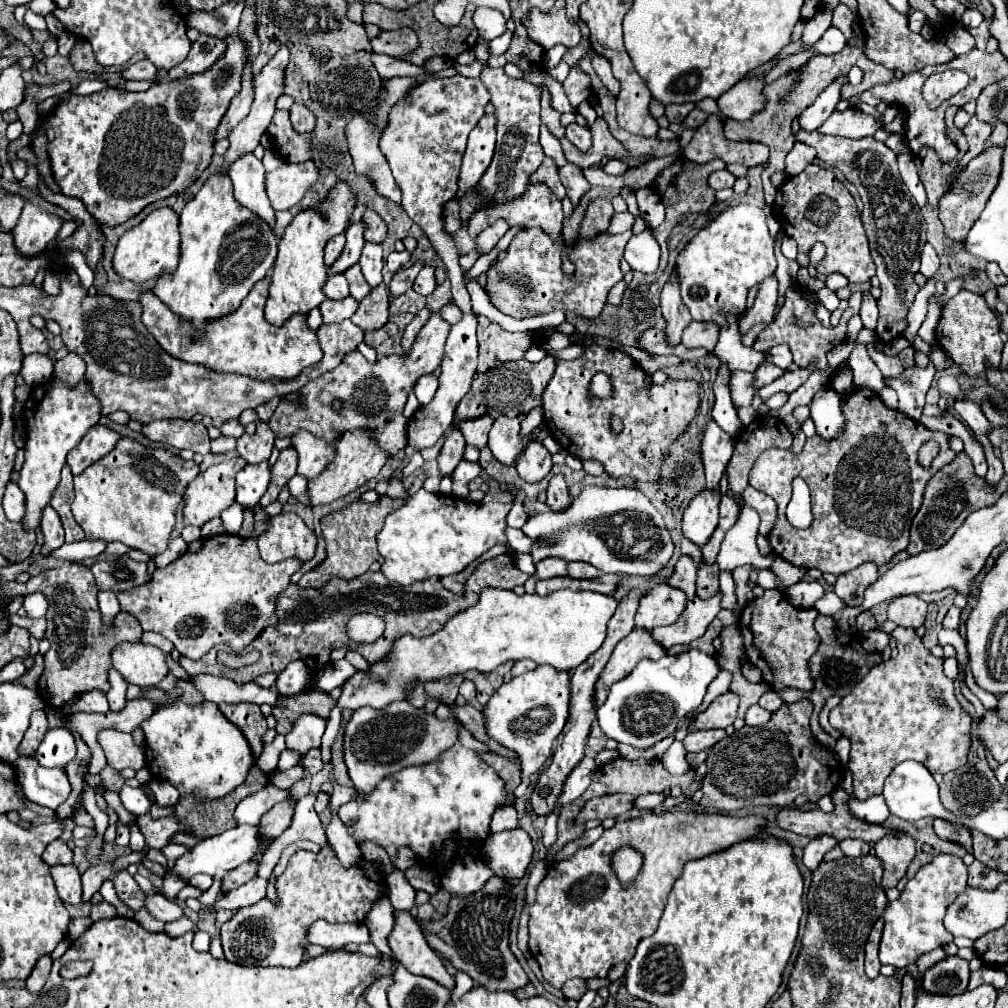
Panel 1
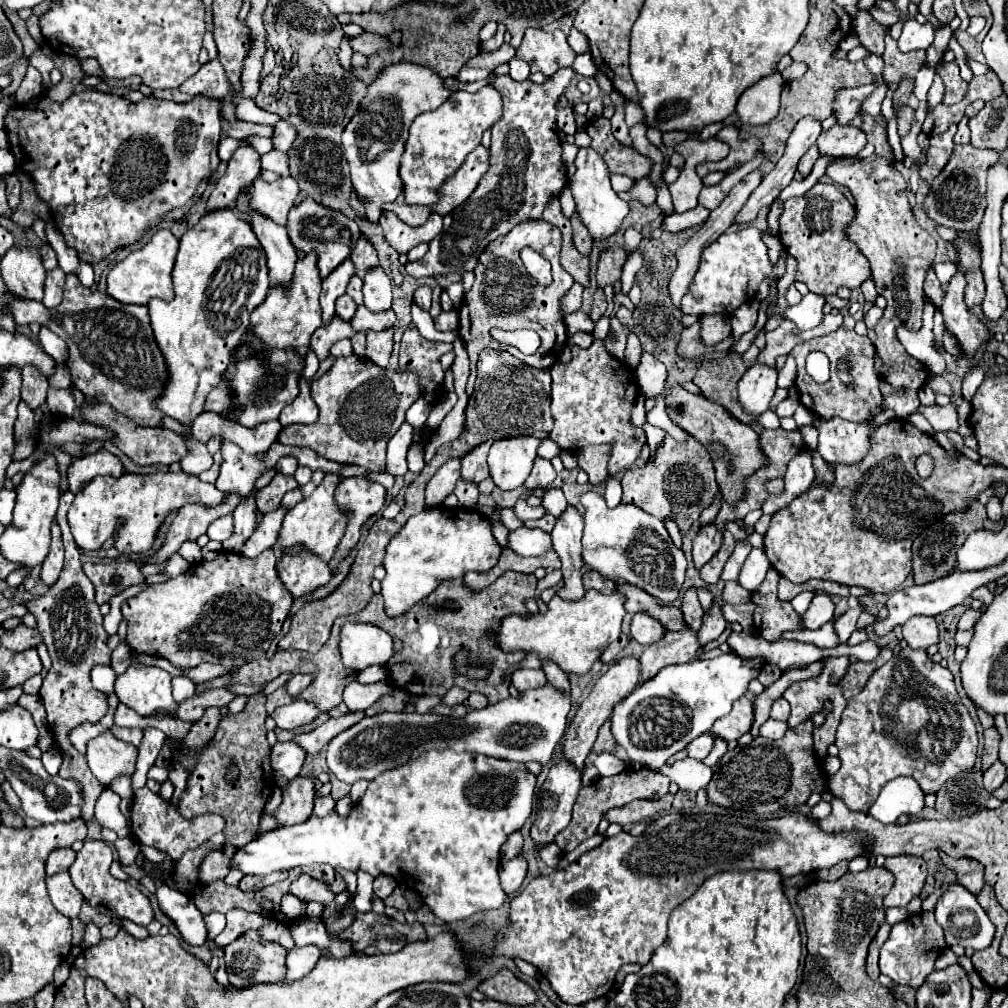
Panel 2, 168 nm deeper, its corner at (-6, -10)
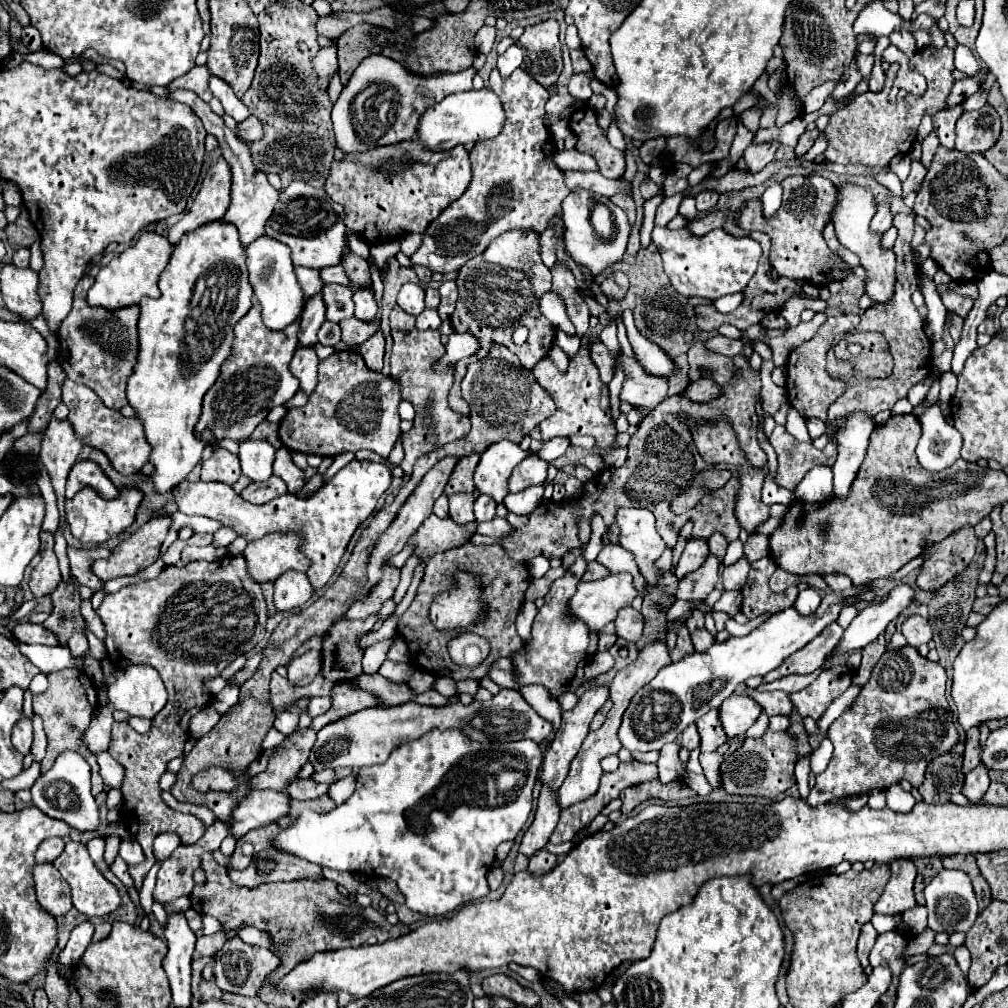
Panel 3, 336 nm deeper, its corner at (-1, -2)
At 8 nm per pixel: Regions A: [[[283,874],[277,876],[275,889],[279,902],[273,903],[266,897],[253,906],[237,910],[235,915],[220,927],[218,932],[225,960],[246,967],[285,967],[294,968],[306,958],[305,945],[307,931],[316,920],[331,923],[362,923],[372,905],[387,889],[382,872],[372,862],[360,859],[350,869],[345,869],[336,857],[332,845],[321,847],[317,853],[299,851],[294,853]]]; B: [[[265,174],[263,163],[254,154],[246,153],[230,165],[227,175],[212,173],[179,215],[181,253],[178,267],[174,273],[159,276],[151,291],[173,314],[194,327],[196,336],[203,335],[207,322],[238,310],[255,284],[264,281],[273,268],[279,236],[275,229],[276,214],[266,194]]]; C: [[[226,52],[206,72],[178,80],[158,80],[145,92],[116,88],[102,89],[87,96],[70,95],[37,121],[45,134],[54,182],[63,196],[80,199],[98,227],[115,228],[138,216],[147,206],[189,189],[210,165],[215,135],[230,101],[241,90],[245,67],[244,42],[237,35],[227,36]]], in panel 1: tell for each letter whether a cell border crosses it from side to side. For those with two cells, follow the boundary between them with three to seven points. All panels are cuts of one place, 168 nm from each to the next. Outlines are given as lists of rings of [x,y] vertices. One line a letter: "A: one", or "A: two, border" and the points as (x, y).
A: one
B: two, border (227, 175), (232, 184), (233, 196), (242, 205), (261, 217), (275, 231)
C: one

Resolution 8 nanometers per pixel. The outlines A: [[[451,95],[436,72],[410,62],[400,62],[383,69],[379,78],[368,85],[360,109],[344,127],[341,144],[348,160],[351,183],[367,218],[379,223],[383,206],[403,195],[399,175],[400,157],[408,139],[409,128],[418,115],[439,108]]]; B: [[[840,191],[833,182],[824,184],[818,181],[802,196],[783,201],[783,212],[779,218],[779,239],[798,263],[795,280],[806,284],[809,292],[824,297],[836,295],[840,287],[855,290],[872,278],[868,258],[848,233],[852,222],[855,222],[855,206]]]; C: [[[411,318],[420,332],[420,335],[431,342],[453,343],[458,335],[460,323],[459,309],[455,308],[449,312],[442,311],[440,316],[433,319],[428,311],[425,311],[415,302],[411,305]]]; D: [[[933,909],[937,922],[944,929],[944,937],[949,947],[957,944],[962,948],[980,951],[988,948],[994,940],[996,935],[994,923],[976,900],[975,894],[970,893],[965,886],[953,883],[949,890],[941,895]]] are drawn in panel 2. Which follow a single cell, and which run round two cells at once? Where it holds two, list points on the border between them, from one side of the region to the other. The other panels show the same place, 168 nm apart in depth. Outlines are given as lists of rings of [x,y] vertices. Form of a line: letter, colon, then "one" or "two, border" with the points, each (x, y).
A: one
B: one
C: two, border (434, 319), (432, 321), (440, 331), (447, 329), (456, 331)
D: one

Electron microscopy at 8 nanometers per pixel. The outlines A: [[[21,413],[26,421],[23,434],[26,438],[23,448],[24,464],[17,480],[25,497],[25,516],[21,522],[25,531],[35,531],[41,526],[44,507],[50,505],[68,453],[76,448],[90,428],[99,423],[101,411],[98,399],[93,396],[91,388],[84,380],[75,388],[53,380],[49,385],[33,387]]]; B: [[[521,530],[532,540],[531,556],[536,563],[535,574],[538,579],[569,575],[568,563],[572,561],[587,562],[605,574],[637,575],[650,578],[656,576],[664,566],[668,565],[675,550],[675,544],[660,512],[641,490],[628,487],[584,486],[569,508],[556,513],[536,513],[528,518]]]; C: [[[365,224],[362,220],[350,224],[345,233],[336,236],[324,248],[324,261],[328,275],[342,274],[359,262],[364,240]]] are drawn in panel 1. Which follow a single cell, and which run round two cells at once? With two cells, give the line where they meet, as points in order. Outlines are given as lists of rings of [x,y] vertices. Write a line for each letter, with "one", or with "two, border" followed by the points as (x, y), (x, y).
A: one
B: two, border (569, 562), (561, 557), (550, 556), (544, 557), (536, 563)
C: two, border (345, 233), (341, 252), (327, 267)

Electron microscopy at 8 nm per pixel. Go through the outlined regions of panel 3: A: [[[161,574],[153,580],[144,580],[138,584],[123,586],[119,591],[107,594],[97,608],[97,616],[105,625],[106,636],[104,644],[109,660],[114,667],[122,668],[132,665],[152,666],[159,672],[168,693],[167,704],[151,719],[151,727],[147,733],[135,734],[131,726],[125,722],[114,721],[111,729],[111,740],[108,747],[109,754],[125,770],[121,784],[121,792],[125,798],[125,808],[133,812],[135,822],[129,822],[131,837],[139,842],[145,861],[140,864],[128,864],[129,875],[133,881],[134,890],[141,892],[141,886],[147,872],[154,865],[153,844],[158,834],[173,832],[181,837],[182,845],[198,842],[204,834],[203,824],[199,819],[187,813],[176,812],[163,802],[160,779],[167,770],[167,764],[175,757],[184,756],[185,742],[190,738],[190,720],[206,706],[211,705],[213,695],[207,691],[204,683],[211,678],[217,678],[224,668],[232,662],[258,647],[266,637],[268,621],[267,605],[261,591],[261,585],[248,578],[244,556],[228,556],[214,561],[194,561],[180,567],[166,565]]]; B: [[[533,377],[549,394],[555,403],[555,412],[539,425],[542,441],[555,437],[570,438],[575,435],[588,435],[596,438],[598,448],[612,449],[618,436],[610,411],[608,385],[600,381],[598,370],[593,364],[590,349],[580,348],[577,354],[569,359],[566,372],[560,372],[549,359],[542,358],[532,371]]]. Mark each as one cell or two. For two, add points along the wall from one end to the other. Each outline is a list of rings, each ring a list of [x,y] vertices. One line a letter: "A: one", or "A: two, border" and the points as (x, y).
A: one
B: one

